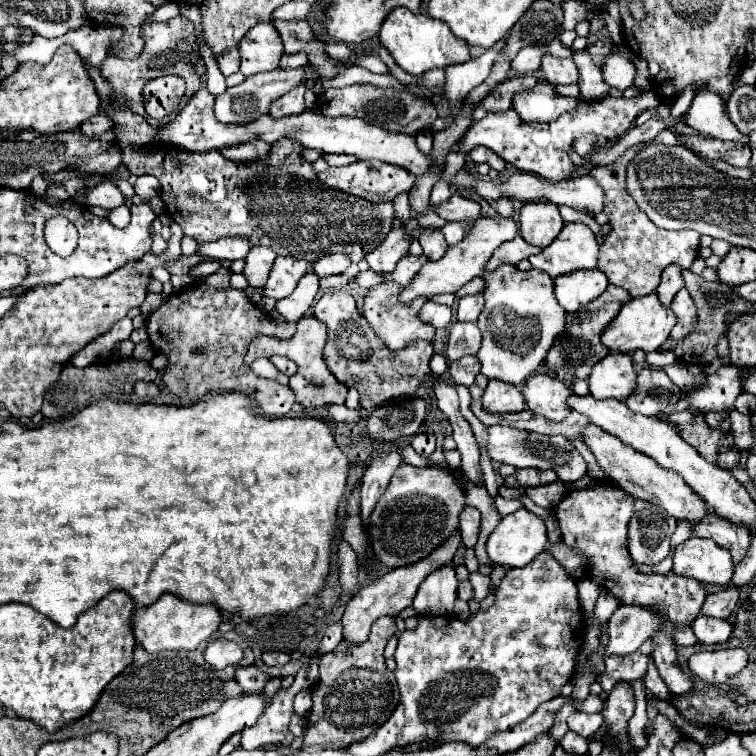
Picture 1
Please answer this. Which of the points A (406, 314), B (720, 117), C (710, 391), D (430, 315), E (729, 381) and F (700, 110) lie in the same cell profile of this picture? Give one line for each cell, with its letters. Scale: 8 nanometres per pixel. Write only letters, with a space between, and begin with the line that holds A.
A
B F
C E
D

